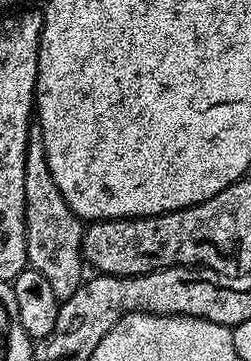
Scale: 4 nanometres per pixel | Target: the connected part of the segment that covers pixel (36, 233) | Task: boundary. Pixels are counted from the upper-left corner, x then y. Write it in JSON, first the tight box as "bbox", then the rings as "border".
{"bbox":[25,129,85,301],"border":[[[32,129],[27,134],[25,149],[25,245],[30,270],[41,273],[62,301],[73,297],[85,281],[83,258],[83,228],[79,216],[69,209],[53,173],[49,173],[49,161],[45,157],[45,145],[41,133]]]}

